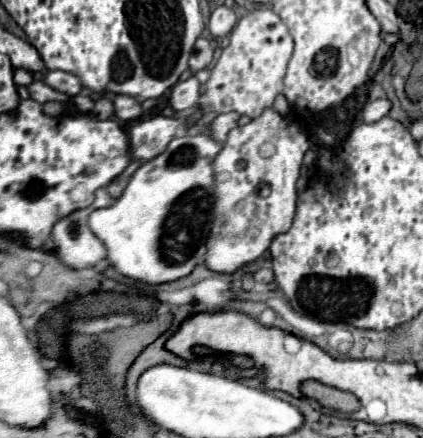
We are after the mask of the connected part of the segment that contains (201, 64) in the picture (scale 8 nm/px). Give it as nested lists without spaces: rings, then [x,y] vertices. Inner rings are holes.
[[[199,38],[193,46],[193,50],[191,50],[191,56],[189,56],[191,74],[195,74],[197,70],[203,70],[203,68],[209,68],[211,62],[213,62],[213,56],[215,56],[213,42],[209,42],[205,38]]]

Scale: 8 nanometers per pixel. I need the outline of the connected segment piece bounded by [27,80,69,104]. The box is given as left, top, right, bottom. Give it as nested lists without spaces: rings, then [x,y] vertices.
[[[41,80],[31,82],[31,84],[27,86],[27,90],[29,90],[29,96],[31,96],[35,102],[39,102],[39,104],[45,104],[45,102],[49,102],[49,100],[59,100],[59,102],[67,102],[67,100],[69,100],[67,94],[61,94],[61,92],[53,90],[51,86],[47,86],[47,84],[41,82]]]

